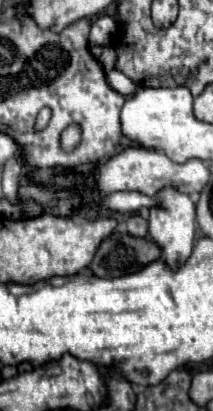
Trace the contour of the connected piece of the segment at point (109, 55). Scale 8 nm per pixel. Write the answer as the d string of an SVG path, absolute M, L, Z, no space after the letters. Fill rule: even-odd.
M104 46L104 52L100 56L100 64L104 64L104 70L110 72L116 66L116 50L112 46Z

